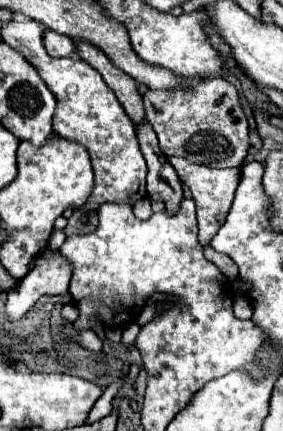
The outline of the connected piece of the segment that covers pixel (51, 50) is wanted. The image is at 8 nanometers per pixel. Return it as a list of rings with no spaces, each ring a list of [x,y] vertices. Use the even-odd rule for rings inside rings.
[[[49,29],[43,35],[43,45],[45,45],[45,49],[51,57],[71,57],[73,51],[75,51],[73,39],[63,37],[61,33],[55,33],[55,31],[49,31]]]

